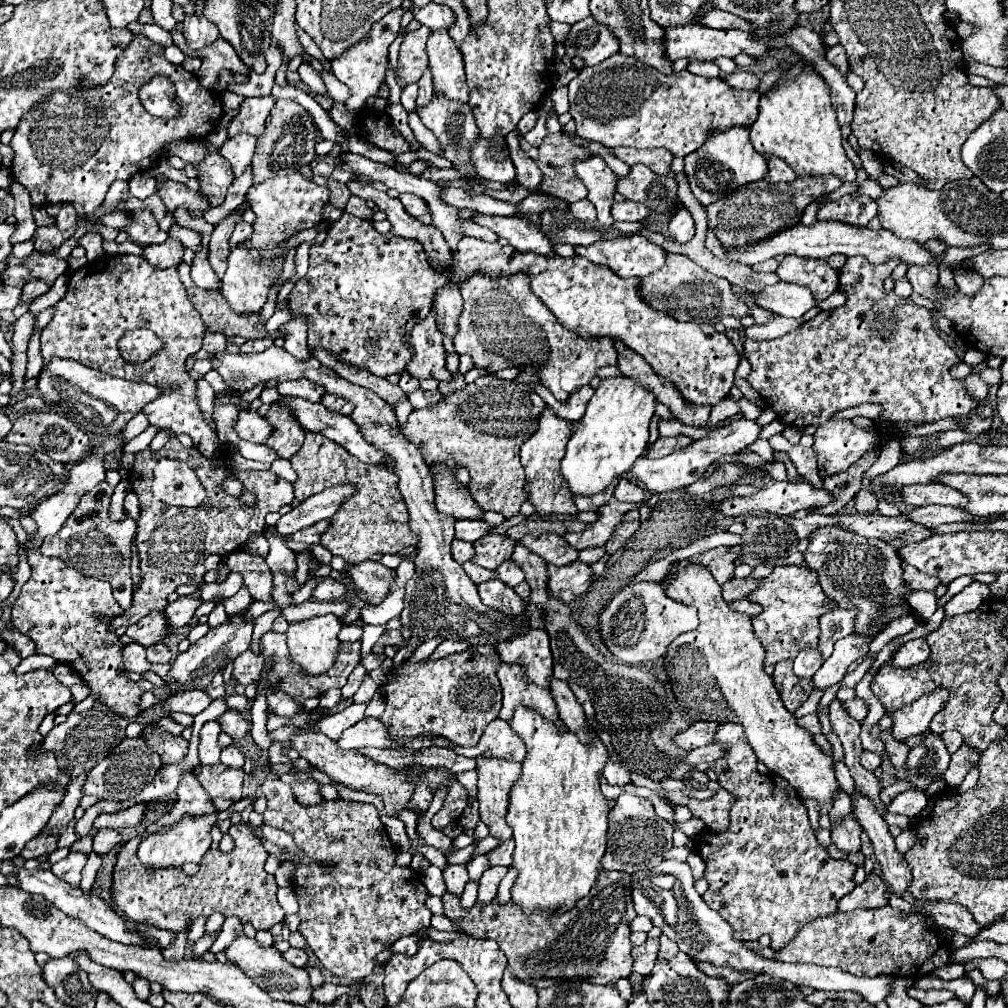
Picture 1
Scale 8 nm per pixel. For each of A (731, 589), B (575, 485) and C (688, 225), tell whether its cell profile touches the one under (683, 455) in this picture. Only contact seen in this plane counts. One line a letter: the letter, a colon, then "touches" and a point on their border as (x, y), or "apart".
A: apart
B: touches (635, 461)
C: apart

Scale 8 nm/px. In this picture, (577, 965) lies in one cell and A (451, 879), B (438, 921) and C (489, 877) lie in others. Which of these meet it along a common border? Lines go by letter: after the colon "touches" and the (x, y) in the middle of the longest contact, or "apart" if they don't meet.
A: touches (453, 893)
B: touches (453, 921)
C: touches (486, 902)

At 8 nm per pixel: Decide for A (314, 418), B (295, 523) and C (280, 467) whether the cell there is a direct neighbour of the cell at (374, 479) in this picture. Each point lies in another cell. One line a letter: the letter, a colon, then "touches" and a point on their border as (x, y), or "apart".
A: touches (346, 449)
B: touches (335, 485)
C: touches (294, 471)

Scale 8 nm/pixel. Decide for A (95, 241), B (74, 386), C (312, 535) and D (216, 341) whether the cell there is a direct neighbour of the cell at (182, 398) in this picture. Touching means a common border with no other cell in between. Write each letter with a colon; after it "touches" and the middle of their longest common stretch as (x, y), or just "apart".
A: touches (97, 259)
B: touches (112, 375)
C: apart
D: touches (202, 338)

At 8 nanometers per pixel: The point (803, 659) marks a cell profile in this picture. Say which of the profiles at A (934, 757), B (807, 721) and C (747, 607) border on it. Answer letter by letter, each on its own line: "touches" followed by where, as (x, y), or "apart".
A: apart
B: apart
C: apart

